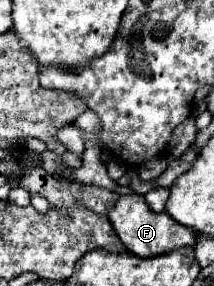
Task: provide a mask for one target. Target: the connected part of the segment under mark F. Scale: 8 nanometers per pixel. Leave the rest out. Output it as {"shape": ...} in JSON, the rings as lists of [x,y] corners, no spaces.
{"shape":[[[118,195],[120,201],[116,201],[116,205],[112,205],[112,209],[108,209],[108,219],[112,221],[112,227],[116,229],[120,241],[124,243],[124,247],[130,253],[136,253],[138,257],[154,257],[154,255],[162,255],[174,249],[182,249],[182,247],[192,247],[196,243],[196,233],[184,225],[180,225],[178,221],[174,221],[172,217],[168,217],[168,213],[154,213],[150,211],[146,199],[142,195]]]}

